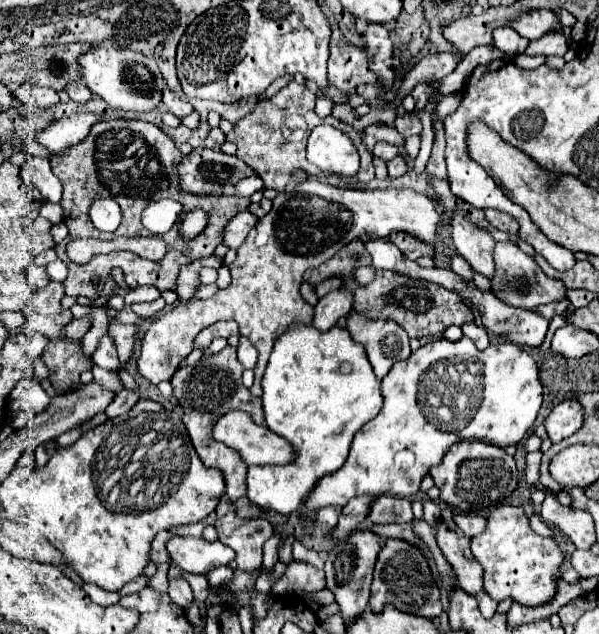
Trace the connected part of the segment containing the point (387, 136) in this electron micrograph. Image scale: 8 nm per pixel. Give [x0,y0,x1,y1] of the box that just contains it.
[363,126,407,160]

